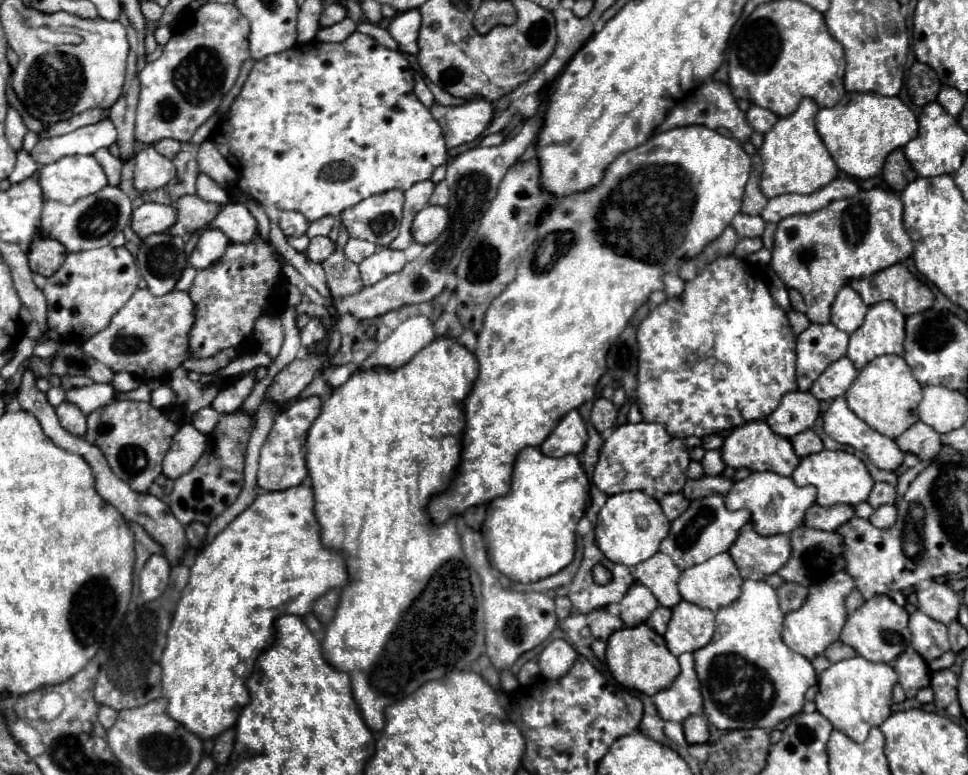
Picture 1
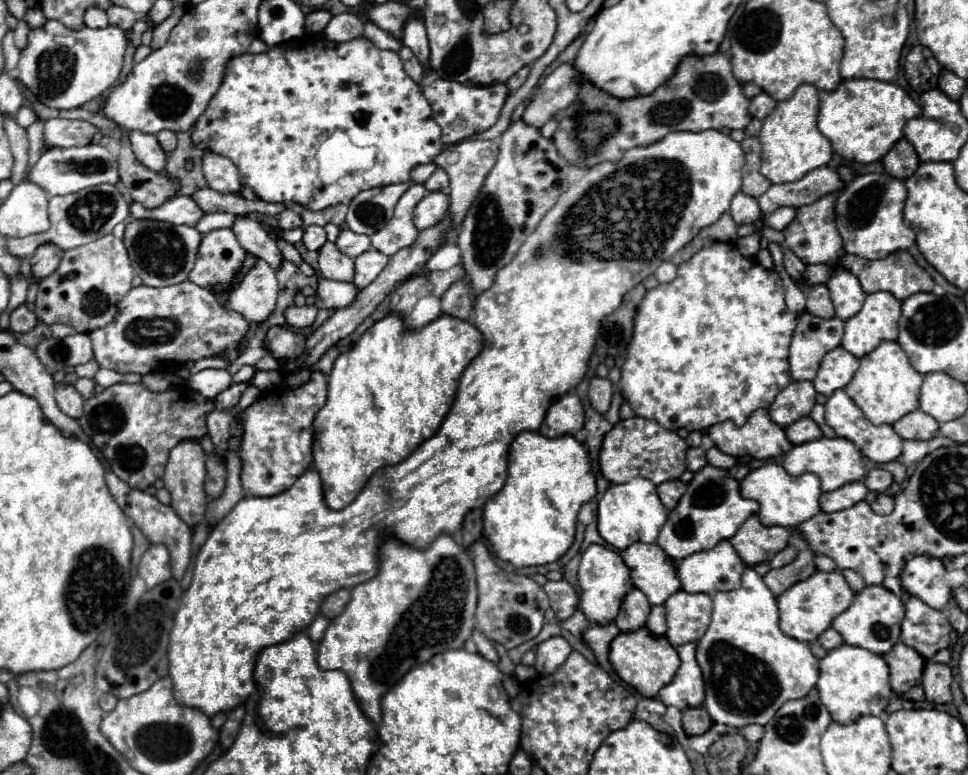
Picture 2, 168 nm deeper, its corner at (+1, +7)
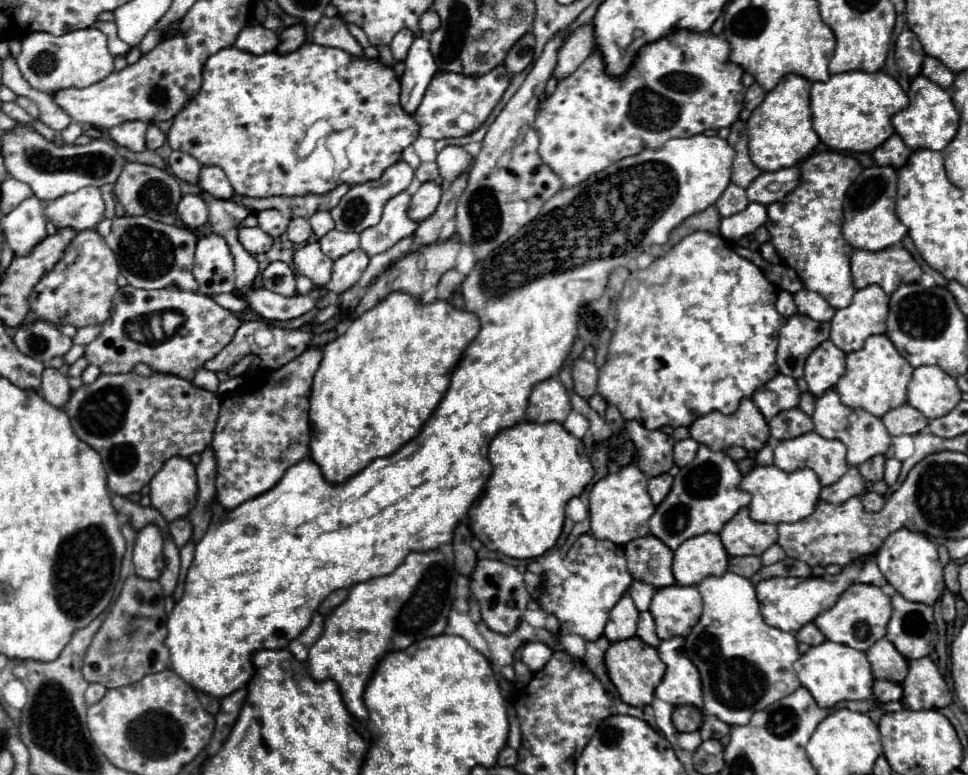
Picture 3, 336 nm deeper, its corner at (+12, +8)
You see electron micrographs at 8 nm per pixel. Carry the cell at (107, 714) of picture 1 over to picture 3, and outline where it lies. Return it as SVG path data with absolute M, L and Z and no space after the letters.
M92 682L92 684L88 686L88 690L86 690L86 702L88 702L88 704L96 704L96 702L104 696L104 692L106 692L106 688L104 688L102 684Z

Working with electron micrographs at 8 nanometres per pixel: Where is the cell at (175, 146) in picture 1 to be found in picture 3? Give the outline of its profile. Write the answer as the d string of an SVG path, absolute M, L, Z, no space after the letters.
M150 124L148 132L146 132L146 148L148 150L158 150L164 142L166 142L166 134L156 124Z

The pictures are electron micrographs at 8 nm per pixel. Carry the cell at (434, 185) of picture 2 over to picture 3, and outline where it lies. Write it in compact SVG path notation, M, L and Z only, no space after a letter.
M422 162L416 170L416 178L420 182L440 182L440 174L438 174L438 166L436 162Z

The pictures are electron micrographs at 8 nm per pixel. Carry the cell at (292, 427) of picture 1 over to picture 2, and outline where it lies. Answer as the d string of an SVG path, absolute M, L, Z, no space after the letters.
M313 373L311 381L299 389L285 393L269 393L259 397L249 409L243 411L243 441L241 441L241 483L243 491L249 497L269 497L289 489L301 473L305 473L313 461L313 417L327 401L327 383L323 373Z

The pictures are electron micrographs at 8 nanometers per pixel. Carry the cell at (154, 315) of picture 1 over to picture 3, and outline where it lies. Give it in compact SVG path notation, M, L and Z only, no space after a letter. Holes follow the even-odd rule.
M124 286L114 296L114 310L110 318L102 324L100 336L86 346L86 360L98 366L104 374L132 372L134 364L148 364L154 372L176 374L184 380L192 380L194 374L204 366L204 362L212 360L224 346L230 344L236 330L240 328L240 320L230 310L218 306L210 296L198 292L184 292L178 288L168 290L138 290L132 286ZM162 312L182 312L184 324L172 336L164 336L158 324Z

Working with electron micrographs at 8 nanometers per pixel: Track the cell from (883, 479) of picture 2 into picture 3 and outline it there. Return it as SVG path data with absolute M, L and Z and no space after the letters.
M880 454L880 456L874 456L874 458L866 460L866 462L860 464L858 468L860 468L860 472L862 472L862 476L864 476L866 480L878 482L878 480L884 478L884 460L886 460L886 456Z

